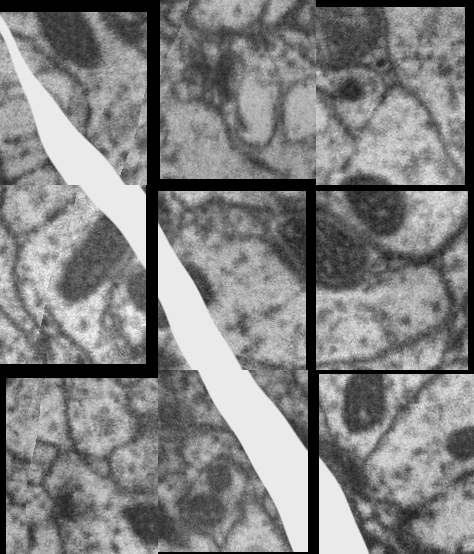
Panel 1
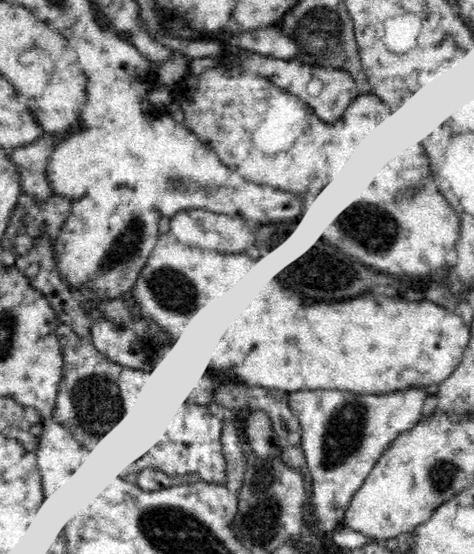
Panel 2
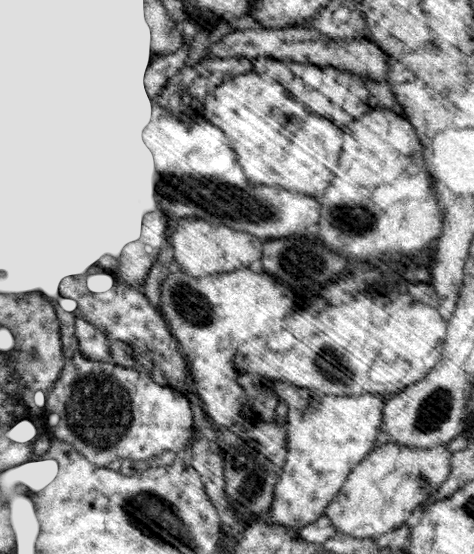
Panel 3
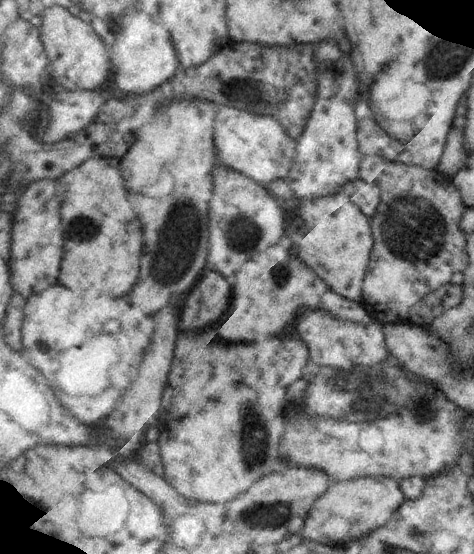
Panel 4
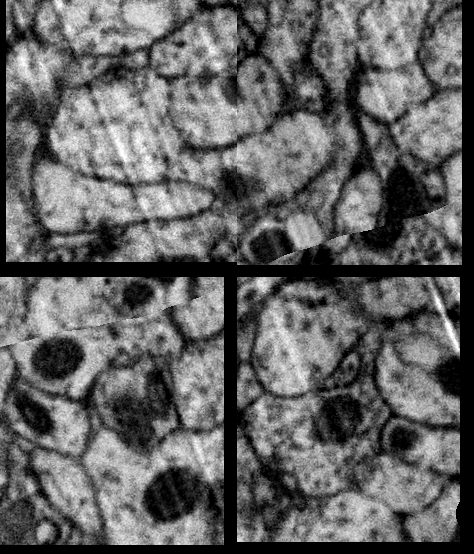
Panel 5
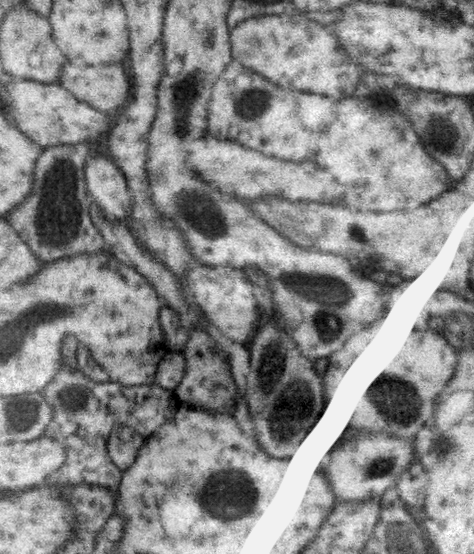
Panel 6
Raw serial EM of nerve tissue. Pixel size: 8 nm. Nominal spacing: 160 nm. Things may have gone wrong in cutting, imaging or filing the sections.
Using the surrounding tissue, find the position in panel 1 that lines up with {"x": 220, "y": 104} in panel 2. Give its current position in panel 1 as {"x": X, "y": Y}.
{"x": 254, "y": 82}

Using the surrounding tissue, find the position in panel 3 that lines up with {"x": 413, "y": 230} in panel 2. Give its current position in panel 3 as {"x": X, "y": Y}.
{"x": 401, "y": 223}

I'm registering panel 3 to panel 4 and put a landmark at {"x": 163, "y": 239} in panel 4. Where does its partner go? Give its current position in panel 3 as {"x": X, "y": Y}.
{"x": 253, "y": 192}

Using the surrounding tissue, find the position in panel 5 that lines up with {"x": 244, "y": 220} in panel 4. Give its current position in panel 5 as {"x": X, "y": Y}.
{"x": 282, "y": 243}

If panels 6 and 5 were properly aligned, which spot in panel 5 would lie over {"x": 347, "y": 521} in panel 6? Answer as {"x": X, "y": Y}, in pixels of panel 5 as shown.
{"x": 82, "y": 496}

